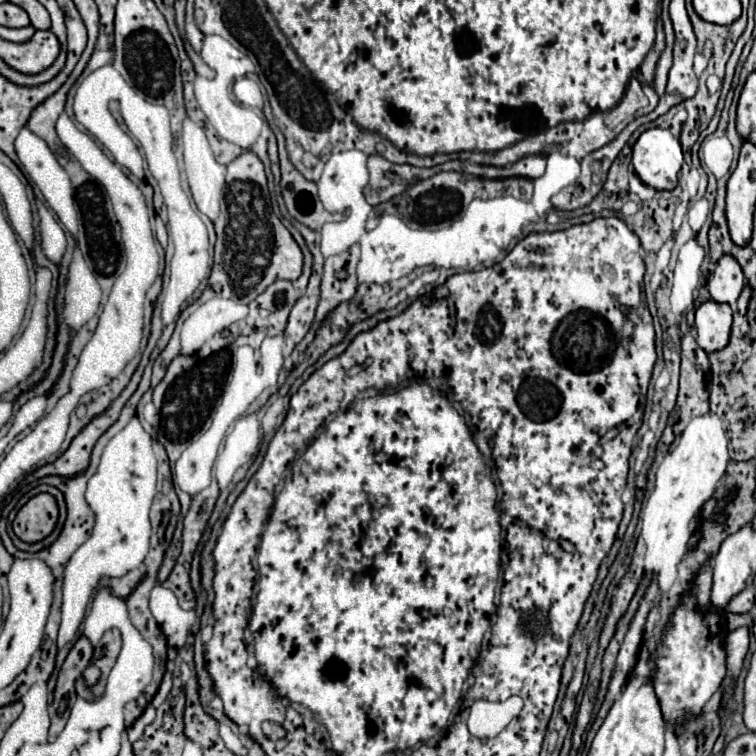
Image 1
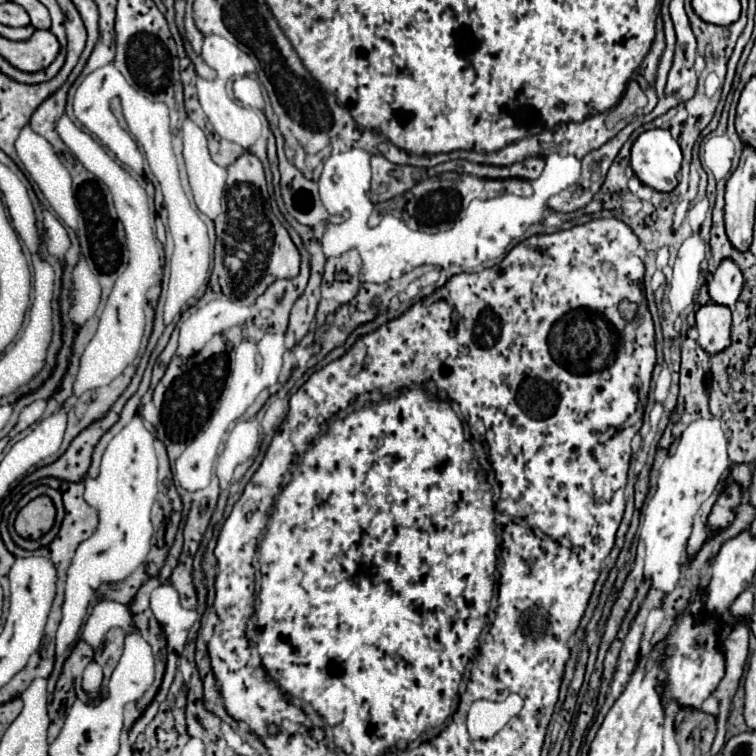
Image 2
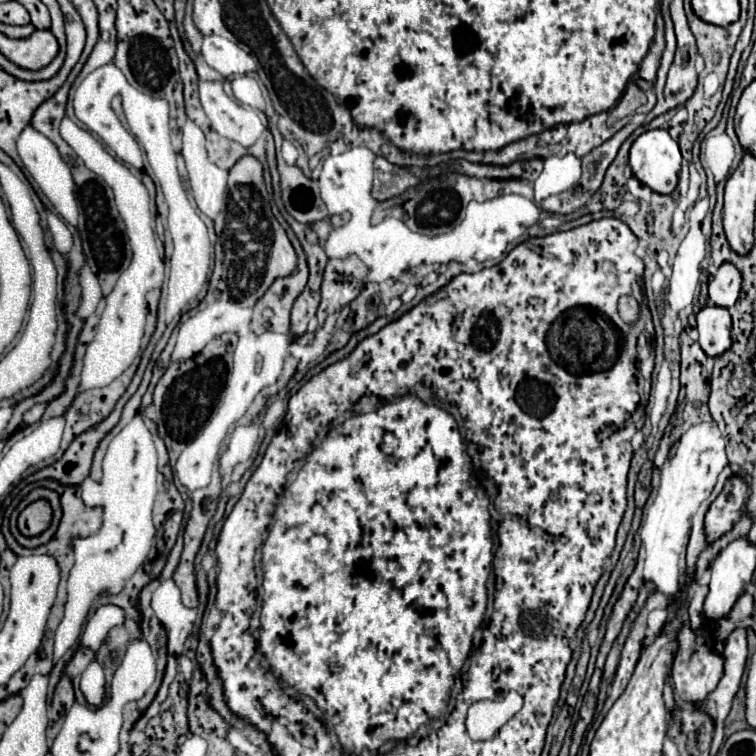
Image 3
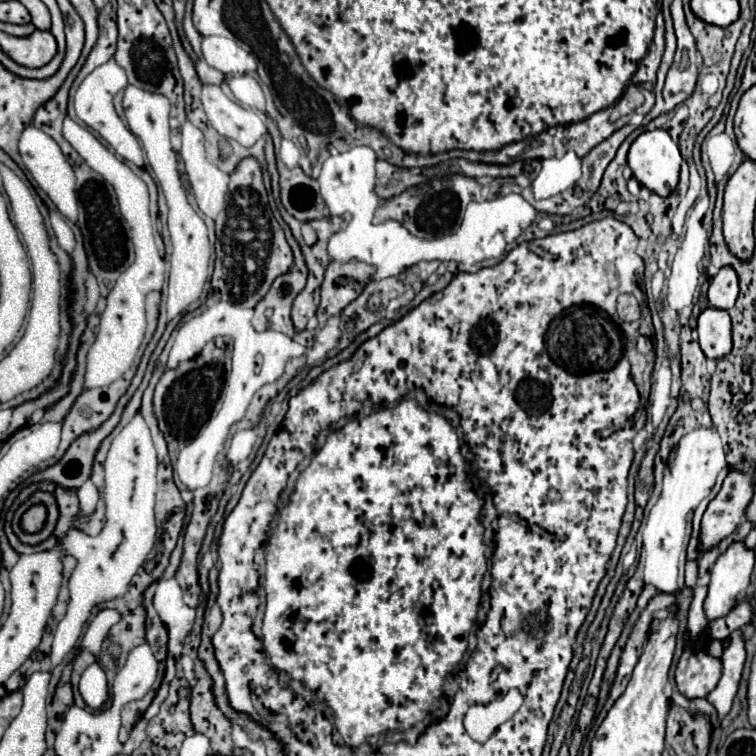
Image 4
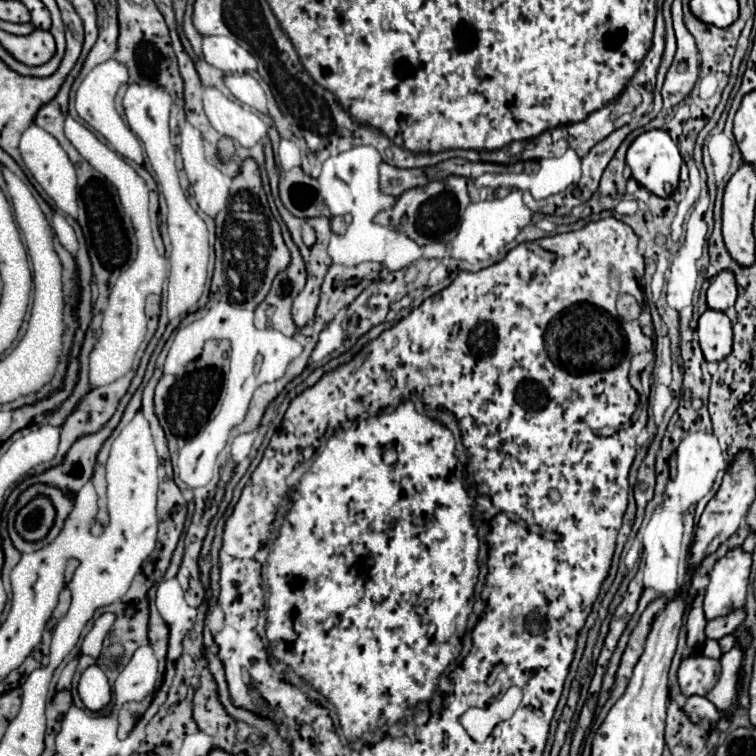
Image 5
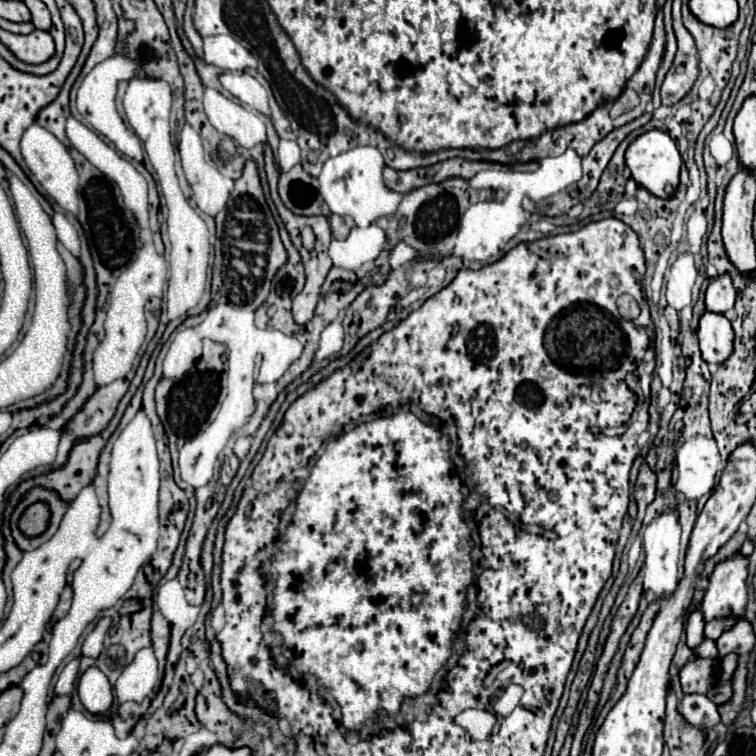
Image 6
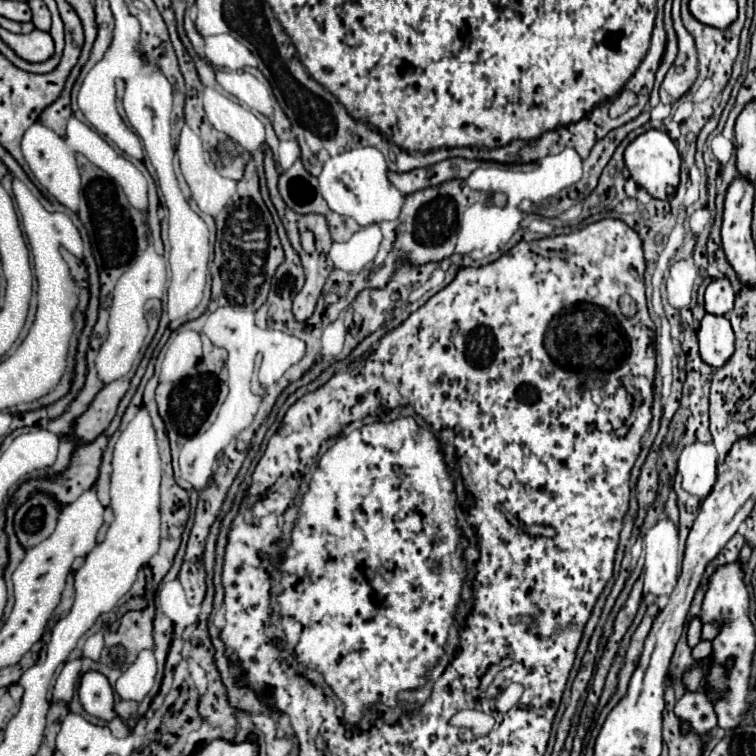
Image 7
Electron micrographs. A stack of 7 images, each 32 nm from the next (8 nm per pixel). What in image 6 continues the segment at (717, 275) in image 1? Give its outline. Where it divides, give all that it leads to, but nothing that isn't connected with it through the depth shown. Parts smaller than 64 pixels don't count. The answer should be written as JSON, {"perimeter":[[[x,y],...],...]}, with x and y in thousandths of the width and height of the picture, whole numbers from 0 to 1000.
{"perimeter":[[[952,362],[939,370],[939,378],[934,384],[934,410],[958,415],[971,405],[971,397],[974,397],[974,384],[966,362]]]}

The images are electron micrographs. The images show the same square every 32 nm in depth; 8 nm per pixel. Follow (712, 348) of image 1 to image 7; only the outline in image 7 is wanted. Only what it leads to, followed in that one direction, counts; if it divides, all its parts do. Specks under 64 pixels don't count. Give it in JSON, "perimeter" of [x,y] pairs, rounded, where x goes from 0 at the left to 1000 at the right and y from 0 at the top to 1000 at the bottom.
{"perimeter":[[[934,415],[923,434],[926,471],[939,484],[958,484],[971,466],[971,439],[958,418]]]}

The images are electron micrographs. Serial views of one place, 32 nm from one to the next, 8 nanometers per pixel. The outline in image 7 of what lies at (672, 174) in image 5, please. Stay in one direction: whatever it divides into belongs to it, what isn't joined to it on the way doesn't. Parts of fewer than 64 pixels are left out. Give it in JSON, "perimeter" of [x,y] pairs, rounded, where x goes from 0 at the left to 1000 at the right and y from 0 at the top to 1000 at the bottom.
{"perimeter":[[[857,172],[852,177],[847,177],[839,188],[831,190],[828,201],[825,201],[825,212],[828,212],[828,222],[833,225],[836,238],[849,246],[860,259],[870,262],[870,265],[886,265],[894,257],[897,241],[899,241],[899,204],[894,198],[894,190],[889,188],[889,183],[876,175],[876,172]]]}

